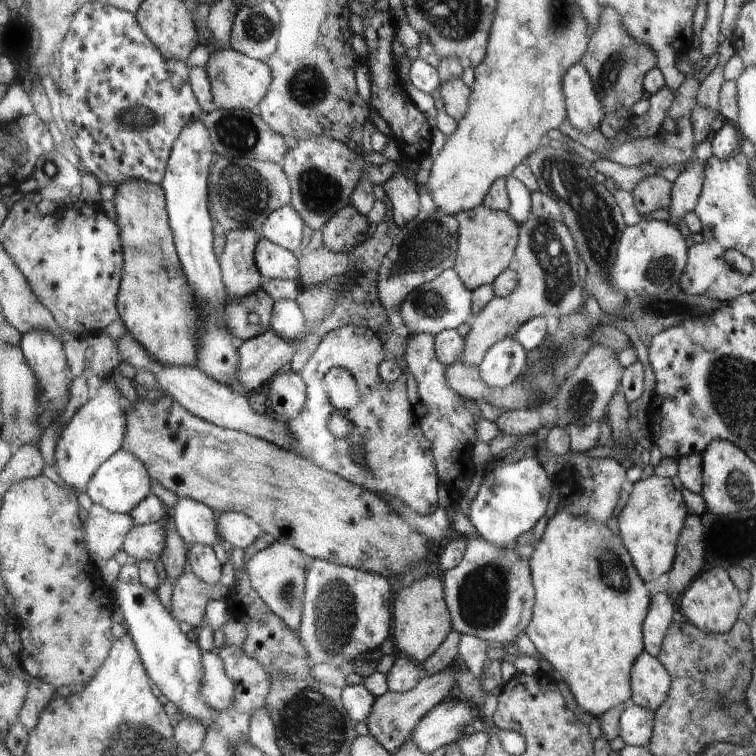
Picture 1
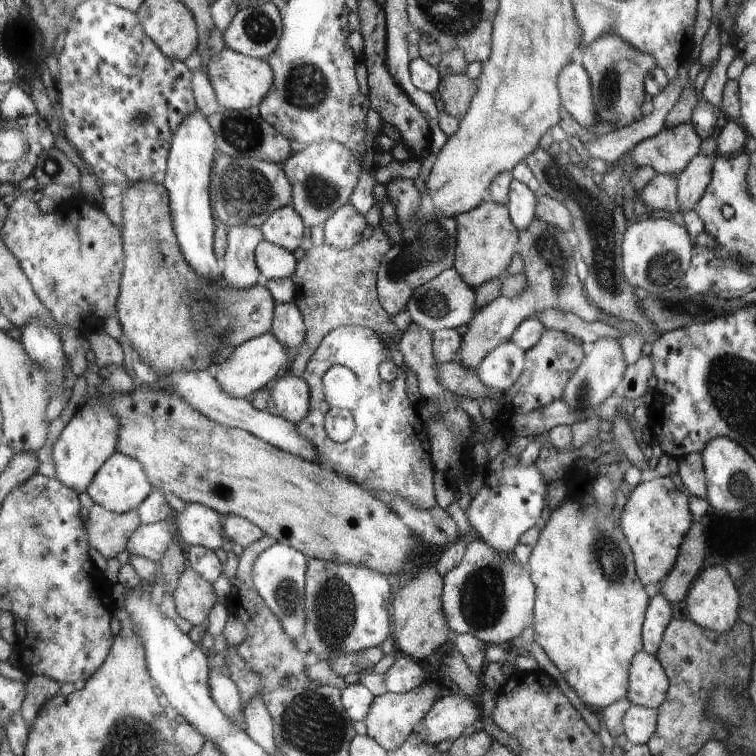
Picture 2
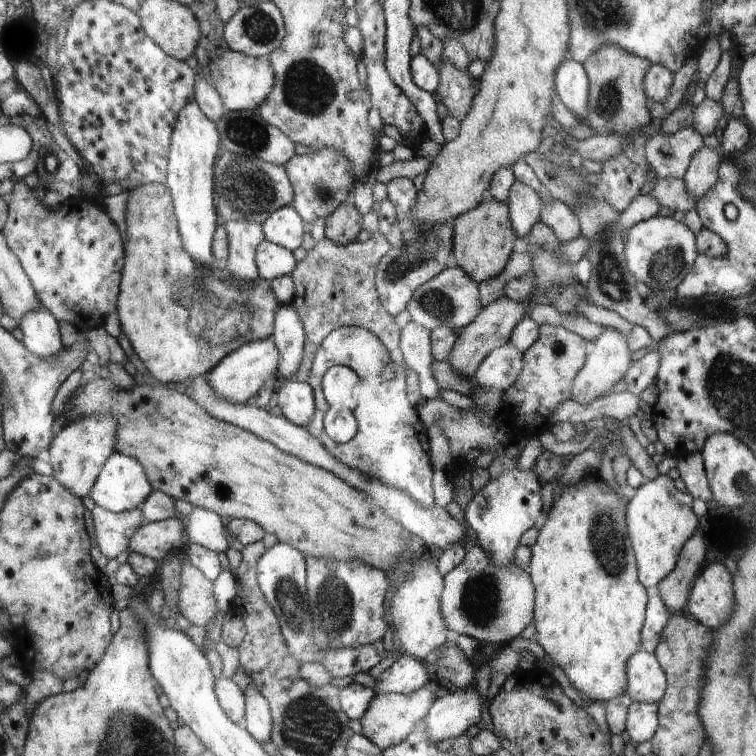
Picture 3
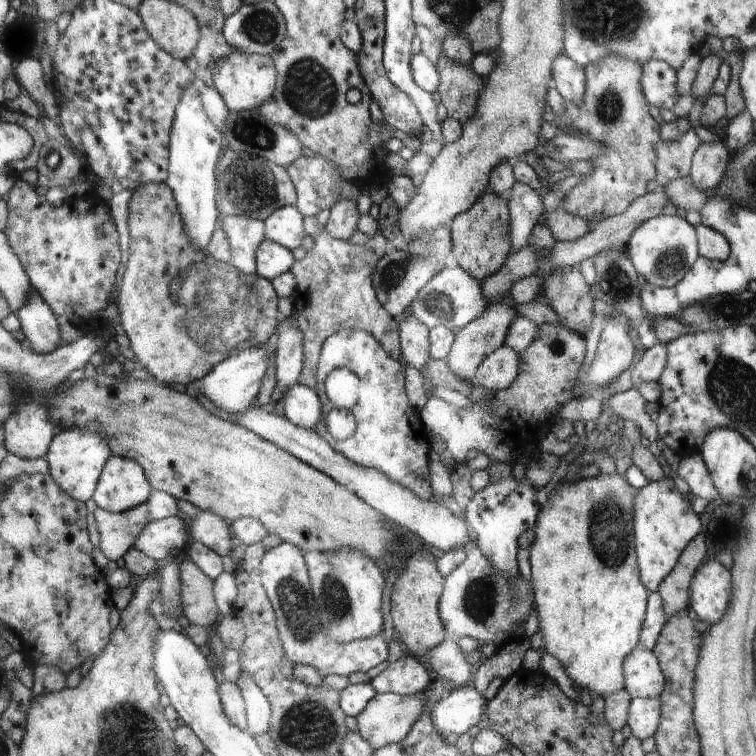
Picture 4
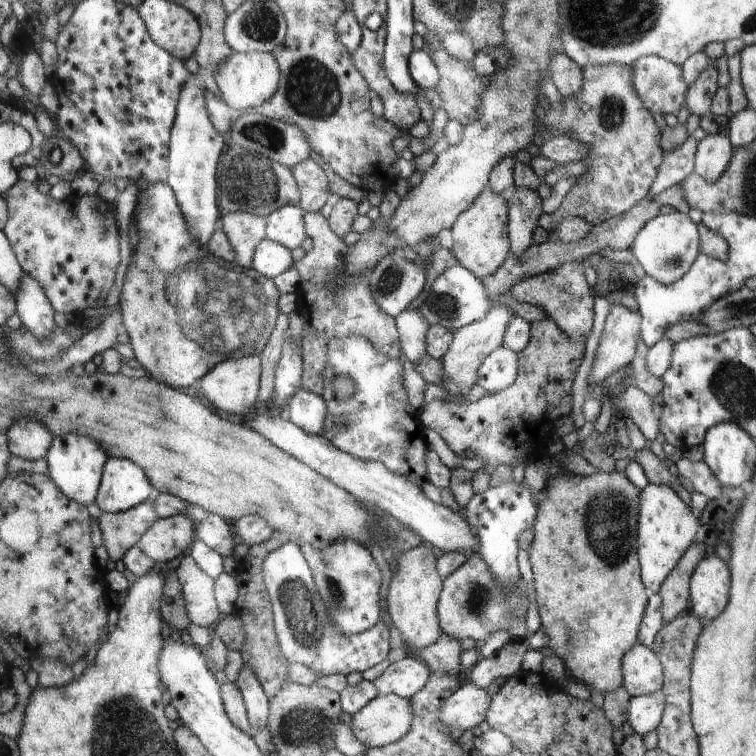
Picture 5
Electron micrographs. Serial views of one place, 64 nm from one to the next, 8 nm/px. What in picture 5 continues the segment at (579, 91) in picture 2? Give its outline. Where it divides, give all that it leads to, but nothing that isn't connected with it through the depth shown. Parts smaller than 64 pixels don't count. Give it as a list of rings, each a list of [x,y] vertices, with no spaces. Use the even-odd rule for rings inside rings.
[[[557,51],[556,56],[552,59],[550,77],[558,92],[565,98],[574,96],[582,88],[582,82],[584,82],[582,69],[560,51]]]

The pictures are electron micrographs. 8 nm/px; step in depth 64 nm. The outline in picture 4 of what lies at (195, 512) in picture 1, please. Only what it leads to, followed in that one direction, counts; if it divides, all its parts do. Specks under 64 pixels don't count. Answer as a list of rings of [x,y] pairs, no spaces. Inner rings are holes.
[[[198,511],[198,514],[188,521],[193,541],[201,542],[221,557],[228,555],[232,550],[229,523],[217,514],[210,511]]]

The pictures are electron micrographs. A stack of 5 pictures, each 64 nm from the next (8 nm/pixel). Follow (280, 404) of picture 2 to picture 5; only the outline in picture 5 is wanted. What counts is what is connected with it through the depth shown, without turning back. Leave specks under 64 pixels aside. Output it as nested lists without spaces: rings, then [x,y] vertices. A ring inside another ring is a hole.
[[[300,390],[290,397],[288,408],[284,414],[287,418],[306,432],[314,436],[322,436],[328,423],[327,402],[316,393]]]

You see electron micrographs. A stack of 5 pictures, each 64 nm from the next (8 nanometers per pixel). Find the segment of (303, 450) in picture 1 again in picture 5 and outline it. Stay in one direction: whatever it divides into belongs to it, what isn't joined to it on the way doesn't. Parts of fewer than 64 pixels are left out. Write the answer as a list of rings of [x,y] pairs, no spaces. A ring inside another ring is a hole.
[[[344,336],[332,338],[326,348],[326,368],[324,368],[324,388],[321,396],[327,402],[328,423],[324,436],[331,443],[360,460],[378,460],[390,472],[406,476],[412,484],[420,486],[426,482],[426,430],[421,420],[421,411],[408,404],[406,390],[402,386],[402,366],[396,360],[384,356],[380,349],[364,336]],[[340,376],[358,378],[358,390],[352,398],[338,398],[332,390],[332,380]],[[342,416],[344,424],[336,428],[336,418]]]

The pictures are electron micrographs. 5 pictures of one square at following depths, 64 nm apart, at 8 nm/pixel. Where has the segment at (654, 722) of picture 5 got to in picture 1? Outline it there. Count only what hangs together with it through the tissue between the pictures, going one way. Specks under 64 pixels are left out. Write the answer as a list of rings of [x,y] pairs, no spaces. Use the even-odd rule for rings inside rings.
[[[631,704],[620,715],[620,738],[624,744],[648,746],[654,728],[654,711]]]

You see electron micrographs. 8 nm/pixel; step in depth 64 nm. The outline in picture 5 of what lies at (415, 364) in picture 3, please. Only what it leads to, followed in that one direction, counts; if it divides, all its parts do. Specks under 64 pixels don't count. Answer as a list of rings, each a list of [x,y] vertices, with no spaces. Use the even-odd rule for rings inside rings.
[[[416,306],[409,307],[395,318],[402,357],[416,364],[427,352],[427,332],[430,325]]]

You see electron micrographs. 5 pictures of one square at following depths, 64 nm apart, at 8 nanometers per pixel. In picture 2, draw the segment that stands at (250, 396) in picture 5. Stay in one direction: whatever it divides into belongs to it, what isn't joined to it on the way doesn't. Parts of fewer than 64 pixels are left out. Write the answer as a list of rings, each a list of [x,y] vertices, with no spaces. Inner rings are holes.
[[[268,332],[267,335],[247,340],[246,343],[231,350],[227,358],[222,360],[216,369],[212,369],[214,380],[232,398],[246,399],[254,390],[264,388],[272,378],[278,378],[276,374],[280,372],[280,368],[284,368],[286,358],[288,358],[288,350],[280,344],[279,340],[276,340],[271,332]]]

